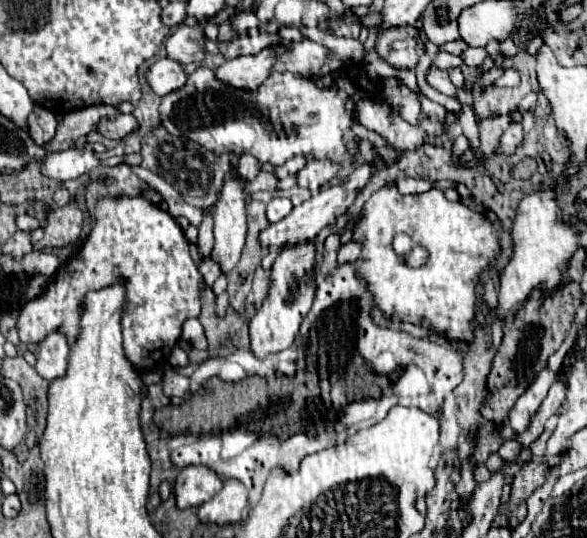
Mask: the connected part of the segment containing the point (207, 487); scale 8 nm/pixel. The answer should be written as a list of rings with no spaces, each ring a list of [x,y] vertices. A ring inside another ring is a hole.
[[[187,466],[175,480],[175,504],[179,510],[201,506],[213,498],[221,486],[221,478],[217,478],[211,470],[205,470],[205,466]]]

